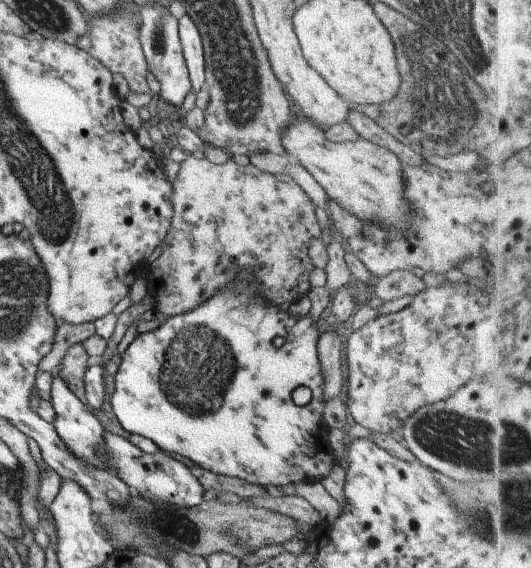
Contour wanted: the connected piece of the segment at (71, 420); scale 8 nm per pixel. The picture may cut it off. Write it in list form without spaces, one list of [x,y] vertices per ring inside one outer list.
[[[56,370],[52,372],[52,403],[55,409],[54,429],[66,449],[80,461],[95,467],[96,469],[118,476],[109,465],[109,460],[102,450],[105,444],[105,430],[98,418],[90,412],[89,408],[80,399],[78,399],[69,387],[59,378]]]

